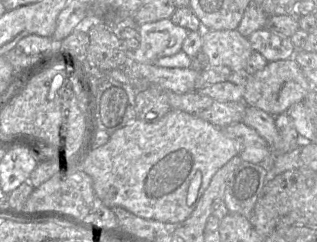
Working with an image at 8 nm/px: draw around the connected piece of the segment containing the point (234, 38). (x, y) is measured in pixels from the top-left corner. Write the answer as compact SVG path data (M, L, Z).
M204 30L201 51L207 56L209 66L227 66L233 72L244 73L253 53L248 37L235 30Z

